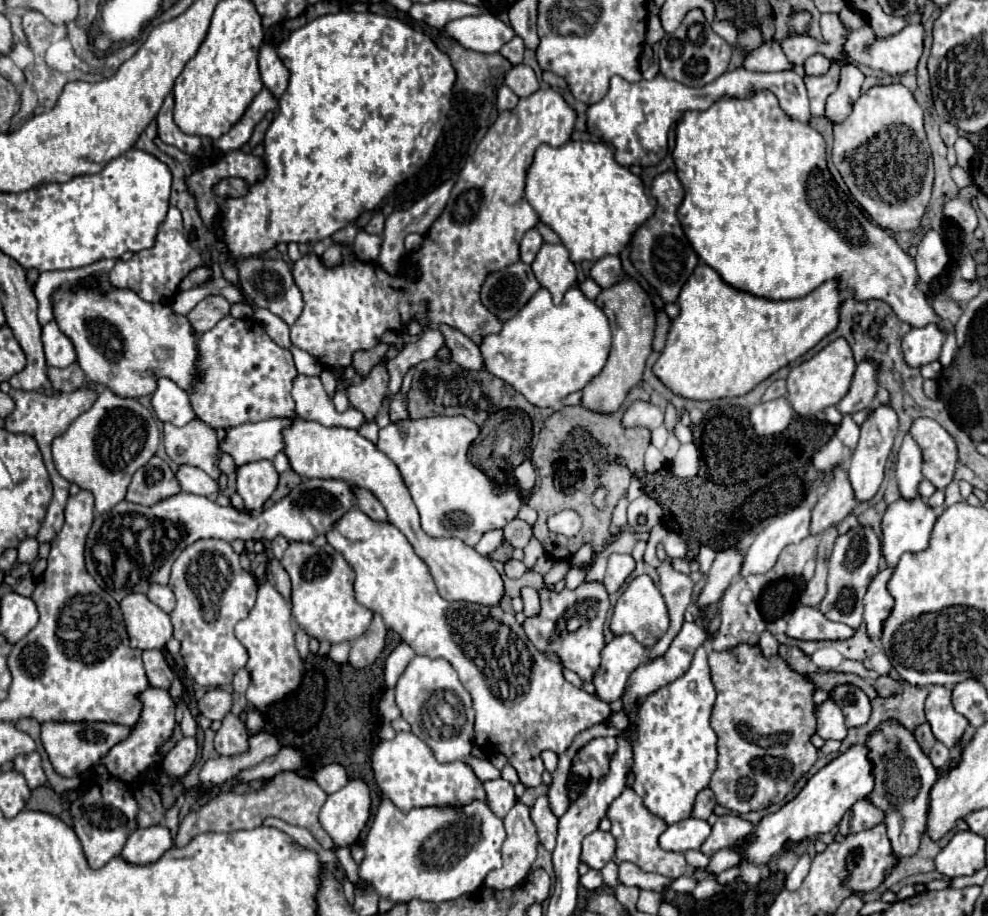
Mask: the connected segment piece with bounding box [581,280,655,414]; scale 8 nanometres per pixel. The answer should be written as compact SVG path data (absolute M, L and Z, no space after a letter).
M623 280L623 282L615 284L613 288L603 290L595 302L607 314L607 318L611 322L613 348L611 348L609 360L607 360L605 368L601 370L601 374L589 386L583 388L581 406L585 406L591 412L613 414L625 402L629 390L633 386L637 386L643 378L645 362L651 354L651 342L653 342L653 334L655 334L655 312L653 312L649 296L641 290L641 286L633 284L629 280Z

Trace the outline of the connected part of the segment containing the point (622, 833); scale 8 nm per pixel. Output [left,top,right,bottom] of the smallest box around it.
[607,786,689,878]

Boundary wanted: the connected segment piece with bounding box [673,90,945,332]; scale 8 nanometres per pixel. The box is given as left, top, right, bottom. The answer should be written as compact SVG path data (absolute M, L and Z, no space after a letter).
M769 90L747 98L723 96L703 112L683 112L675 126L673 160L685 188L683 204L677 210L683 232L701 262L715 268L733 288L769 300L791 300L807 296L837 276L841 278L839 288L851 286L857 300L883 300L903 322L911 326L939 324L939 330L945 332L941 318L917 288L919 276L913 258L839 190L827 170L823 136L809 124L787 118Z

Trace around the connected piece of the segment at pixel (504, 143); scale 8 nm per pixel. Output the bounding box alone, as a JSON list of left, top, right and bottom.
[291,88,577,370]

